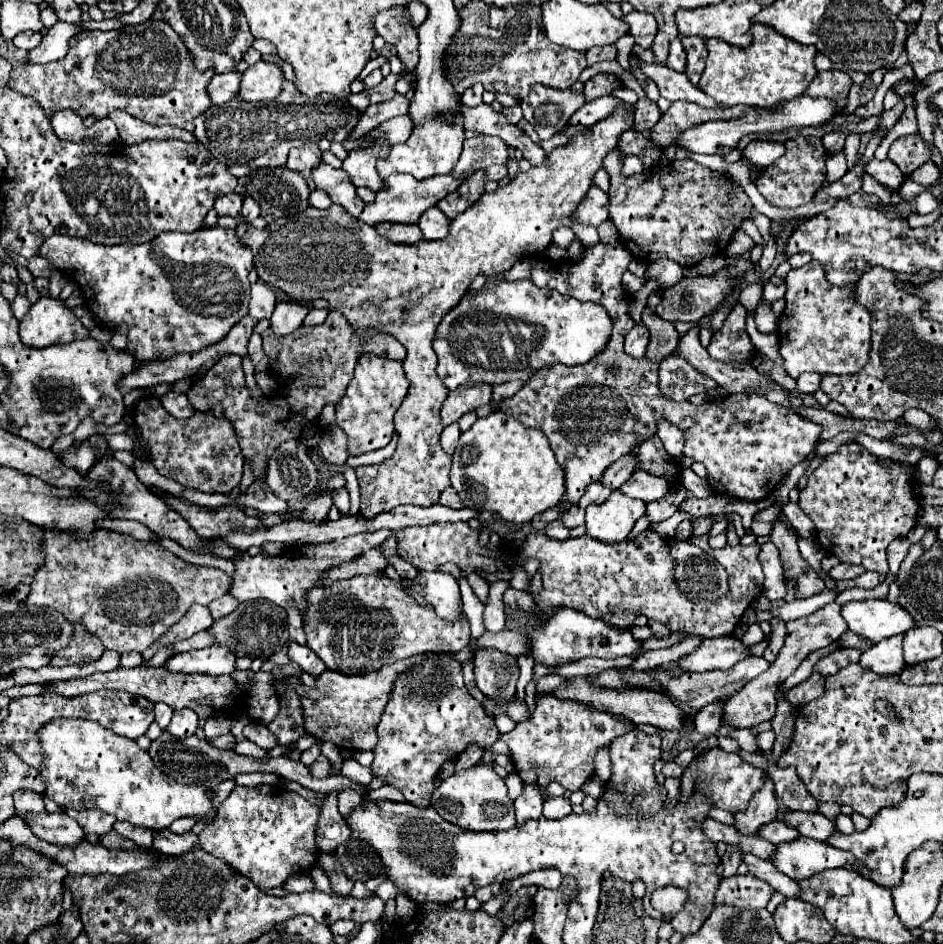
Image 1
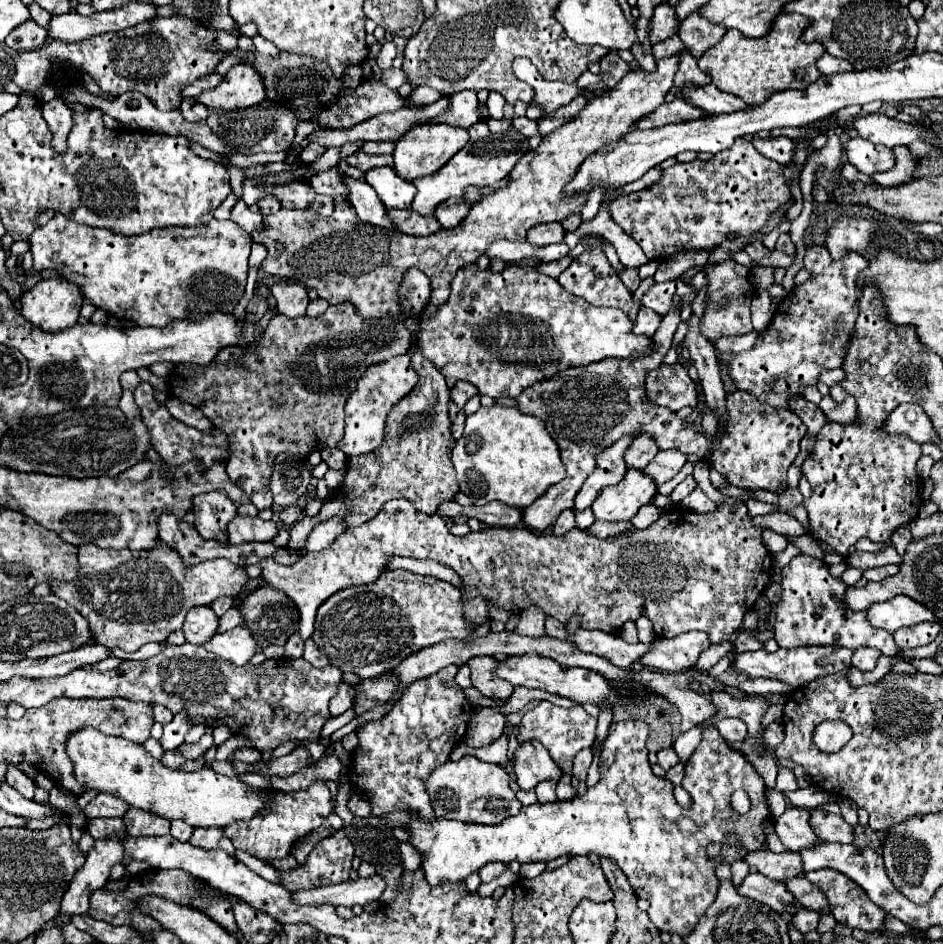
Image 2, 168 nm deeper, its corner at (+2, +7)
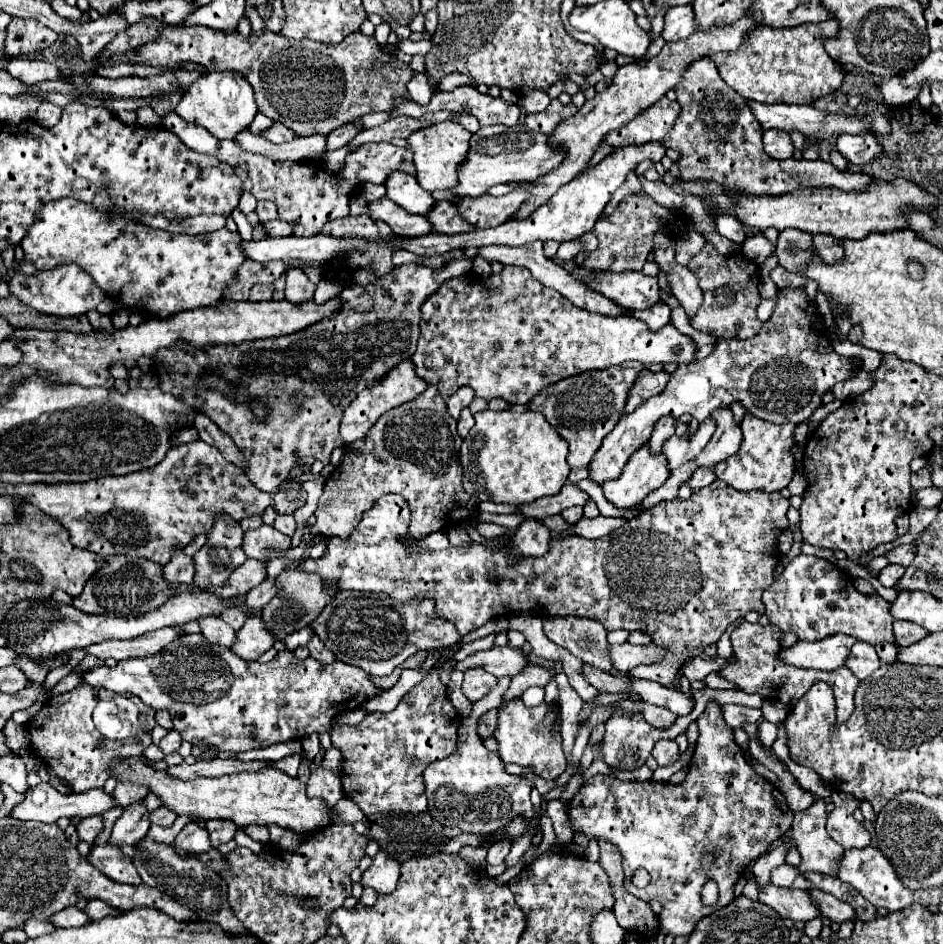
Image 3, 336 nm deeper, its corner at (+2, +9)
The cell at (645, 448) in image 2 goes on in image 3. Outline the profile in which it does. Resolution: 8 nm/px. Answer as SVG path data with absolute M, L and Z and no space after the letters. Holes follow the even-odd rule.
M663 417L663 419L659 419L659 421L655 423L655 427L653 427L653 433L651 433L651 439L649 439L649 449L651 449L653 453L659 453L661 447L663 447L663 443L665 443L669 437L673 437L673 433L675 433L675 419L673 419L673 417Z

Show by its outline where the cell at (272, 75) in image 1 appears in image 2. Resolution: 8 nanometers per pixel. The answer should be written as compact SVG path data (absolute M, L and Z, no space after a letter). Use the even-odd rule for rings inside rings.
M237 63L213 91L203 91L195 101L211 111L235 111L259 105L263 99L265 89L261 75L251 65Z

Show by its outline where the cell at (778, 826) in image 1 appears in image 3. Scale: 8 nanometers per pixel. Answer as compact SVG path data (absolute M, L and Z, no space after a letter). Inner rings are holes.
M817 799L811 807L795 813L791 829L785 833L783 839L795 843L803 873L819 871L827 875L835 875L837 871L837 857L841 857L843 849L837 845L826 830L827 811L826 801Z

